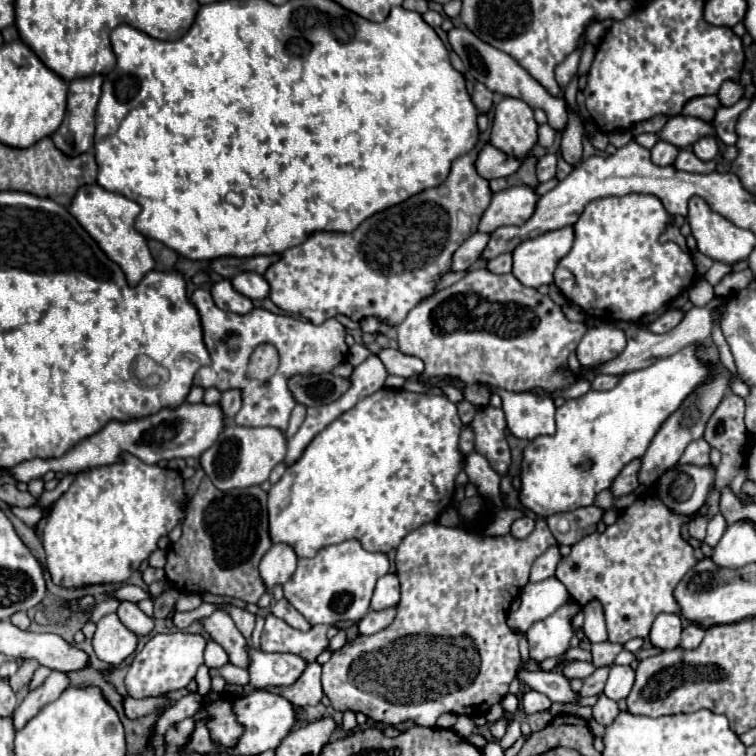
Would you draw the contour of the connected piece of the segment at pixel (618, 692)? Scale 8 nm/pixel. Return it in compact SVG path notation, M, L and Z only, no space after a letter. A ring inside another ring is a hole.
M611 665L609 669L609 677L605 683L605 695L613 701L625 699L633 687L635 681L635 673L631 667L621 667L621 665Z

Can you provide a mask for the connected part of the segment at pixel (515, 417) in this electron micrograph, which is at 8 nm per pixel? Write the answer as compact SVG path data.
M497 391L503 399L503 411L509 431L519 439L535 439L555 433L555 405L549 397L533 393Z

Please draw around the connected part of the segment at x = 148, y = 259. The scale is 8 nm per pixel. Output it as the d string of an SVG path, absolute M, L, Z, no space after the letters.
M93 183L93 185L79 187L79 191L75 193L75 197L69 205L69 211L83 225L83 229L99 243L99 247L107 253L107 257L125 271L127 281L131 285L137 285L143 279L143 275L155 267L155 261L147 249L145 237L141 233L137 233L133 227L135 217L141 211L141 207L135 201L125 199L123 195L111 193L103 187L99 187L97 183Z

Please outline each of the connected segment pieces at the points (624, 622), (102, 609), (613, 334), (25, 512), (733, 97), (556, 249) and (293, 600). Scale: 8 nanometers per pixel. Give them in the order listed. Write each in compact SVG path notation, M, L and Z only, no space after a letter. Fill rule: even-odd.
M655 493L637 497L631 507L627 507L617 523L607 527L603 533L593 533L581 539L571 547L571 555L561 559L557 565L555 577L567 587L573 601L585 605L591 599L599 599L605 609L607 623L607 641L611 643L627 643L633 637L649 637L649 629L659 613L679 613L679 605L673 599L675 585L683 579L683 575L697 563L693 557L693 547L681 539L681 525L691 521L691 517L681 517L671 513Z
M105 599L105 601L101 601L99 603L99 607L91 613L91 619L93 621L97 621L97 619L101 619L103 615L107 615L107 613L113 613L113 611L117 611L117 607L119 607L119 599Z
M599 325L587 329L577 345L577 359L581 365L597 365L615 359L627 345L625 333L613 325Z
M11 507L11 511L13 511L25 525L29 525L31 529L35 529L37 523L41 521L41 517L43 517L43 509L41 509L41 507L29 507L29 509Z
M725 81L721 85L719 93L717 93L717 97L719 97L719 101L721 101L723 107L735 105L741 99L741 95L743 95L743 87L739 83L733 83L733 81Z
M563 227L521 241L513 251L513 275L535 289L553 283L553 271L573 247L573 239L573 227Z
M357 539L323 547L313 559L299 559L297 571L283 585L285 599L311 623L335 625L339 621L359 621L371 611L371 595L379 577L389 573L385 553L369 553Z

